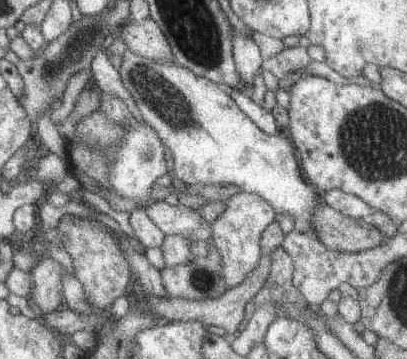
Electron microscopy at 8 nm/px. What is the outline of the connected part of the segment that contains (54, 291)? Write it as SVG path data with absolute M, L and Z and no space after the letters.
M46 256L31 270L33 289L30 296L35 299L42 314L63 307L63 275L66 269L66 264Z

